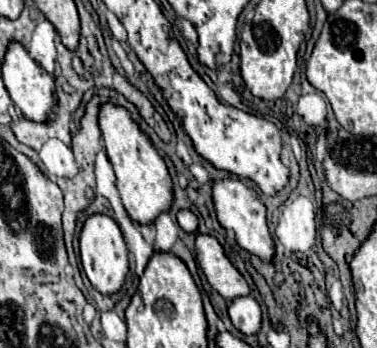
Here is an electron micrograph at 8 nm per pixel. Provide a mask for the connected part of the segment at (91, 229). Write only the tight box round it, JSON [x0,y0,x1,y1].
[79,215,129,295]

